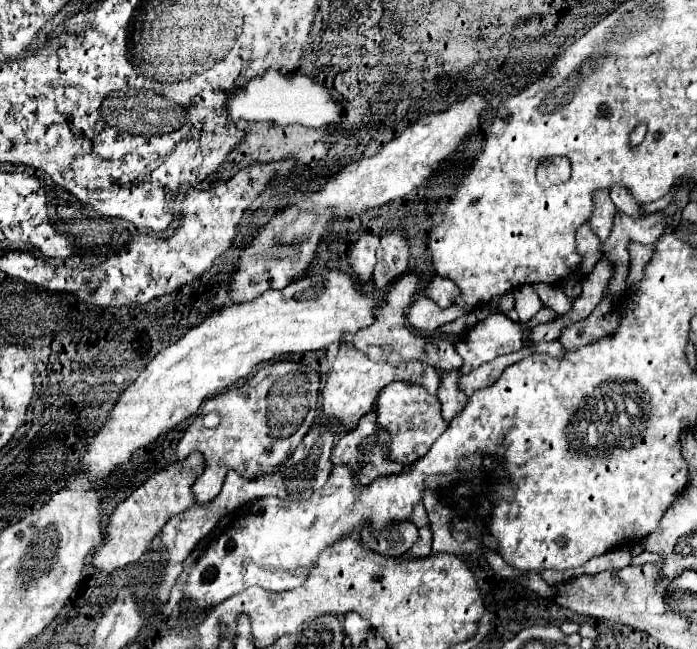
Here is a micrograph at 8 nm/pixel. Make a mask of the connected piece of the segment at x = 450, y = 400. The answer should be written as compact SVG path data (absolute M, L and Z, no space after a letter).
M447 374L447 378L441 378L439 400L441 400L441 414L445 422L451 422L467 404L467 396L459 392L457 380L459 380L457 374Z

